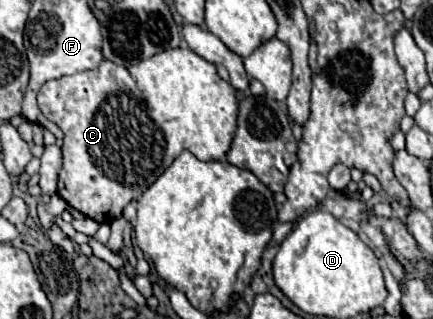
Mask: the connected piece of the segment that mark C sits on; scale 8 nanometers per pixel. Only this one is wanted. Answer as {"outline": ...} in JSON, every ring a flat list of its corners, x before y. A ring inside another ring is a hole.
{"outline":[[189,48,159,52,129,70,103,60,95,70,45,82,37,94,37,104,43,116,65,132,59,196,81,214,99,222,119,218,123,208,143,194,143,190,147,190,147,186,151,186,151,182,155,182,155,178,163,174,183,150,189,150,199,160,225,160,237,130,239,112,235,88,221,80,211,62]]}

